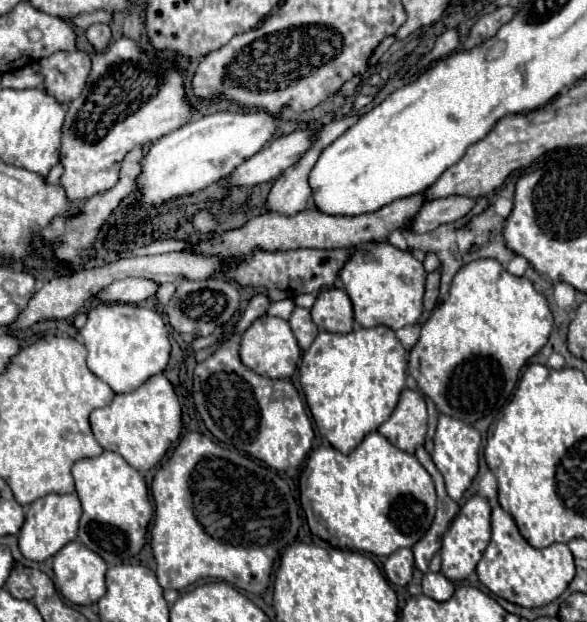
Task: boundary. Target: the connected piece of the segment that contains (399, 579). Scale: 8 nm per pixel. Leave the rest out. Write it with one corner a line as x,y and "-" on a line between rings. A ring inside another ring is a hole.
398,549
384,561
384,573
394,585
406,585
412,579
414,557
410,549

